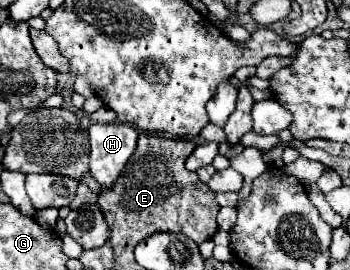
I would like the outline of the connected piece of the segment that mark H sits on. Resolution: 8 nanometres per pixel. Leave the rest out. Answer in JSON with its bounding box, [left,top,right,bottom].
[89,122,139,188]

